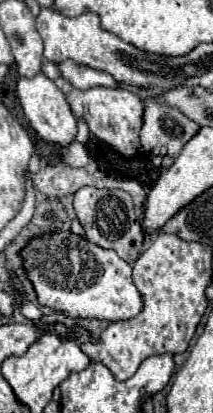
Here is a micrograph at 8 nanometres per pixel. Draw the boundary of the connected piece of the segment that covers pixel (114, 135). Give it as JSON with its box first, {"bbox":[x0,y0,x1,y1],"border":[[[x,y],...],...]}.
{"bbox":[54,78,144,156],"border":[[[64,78],[54,80],[56,86],[64,92],[72,112],[76,118],[84,118],[88,122],[90,132],[118,150],[122,156],[134,156],[140,150],[140,128],[142,128],[142,116],[144,116],[144,104],[142,98],[126,88],[90,88],[90,90],[78,90],[70,84],[66,84]]]}

